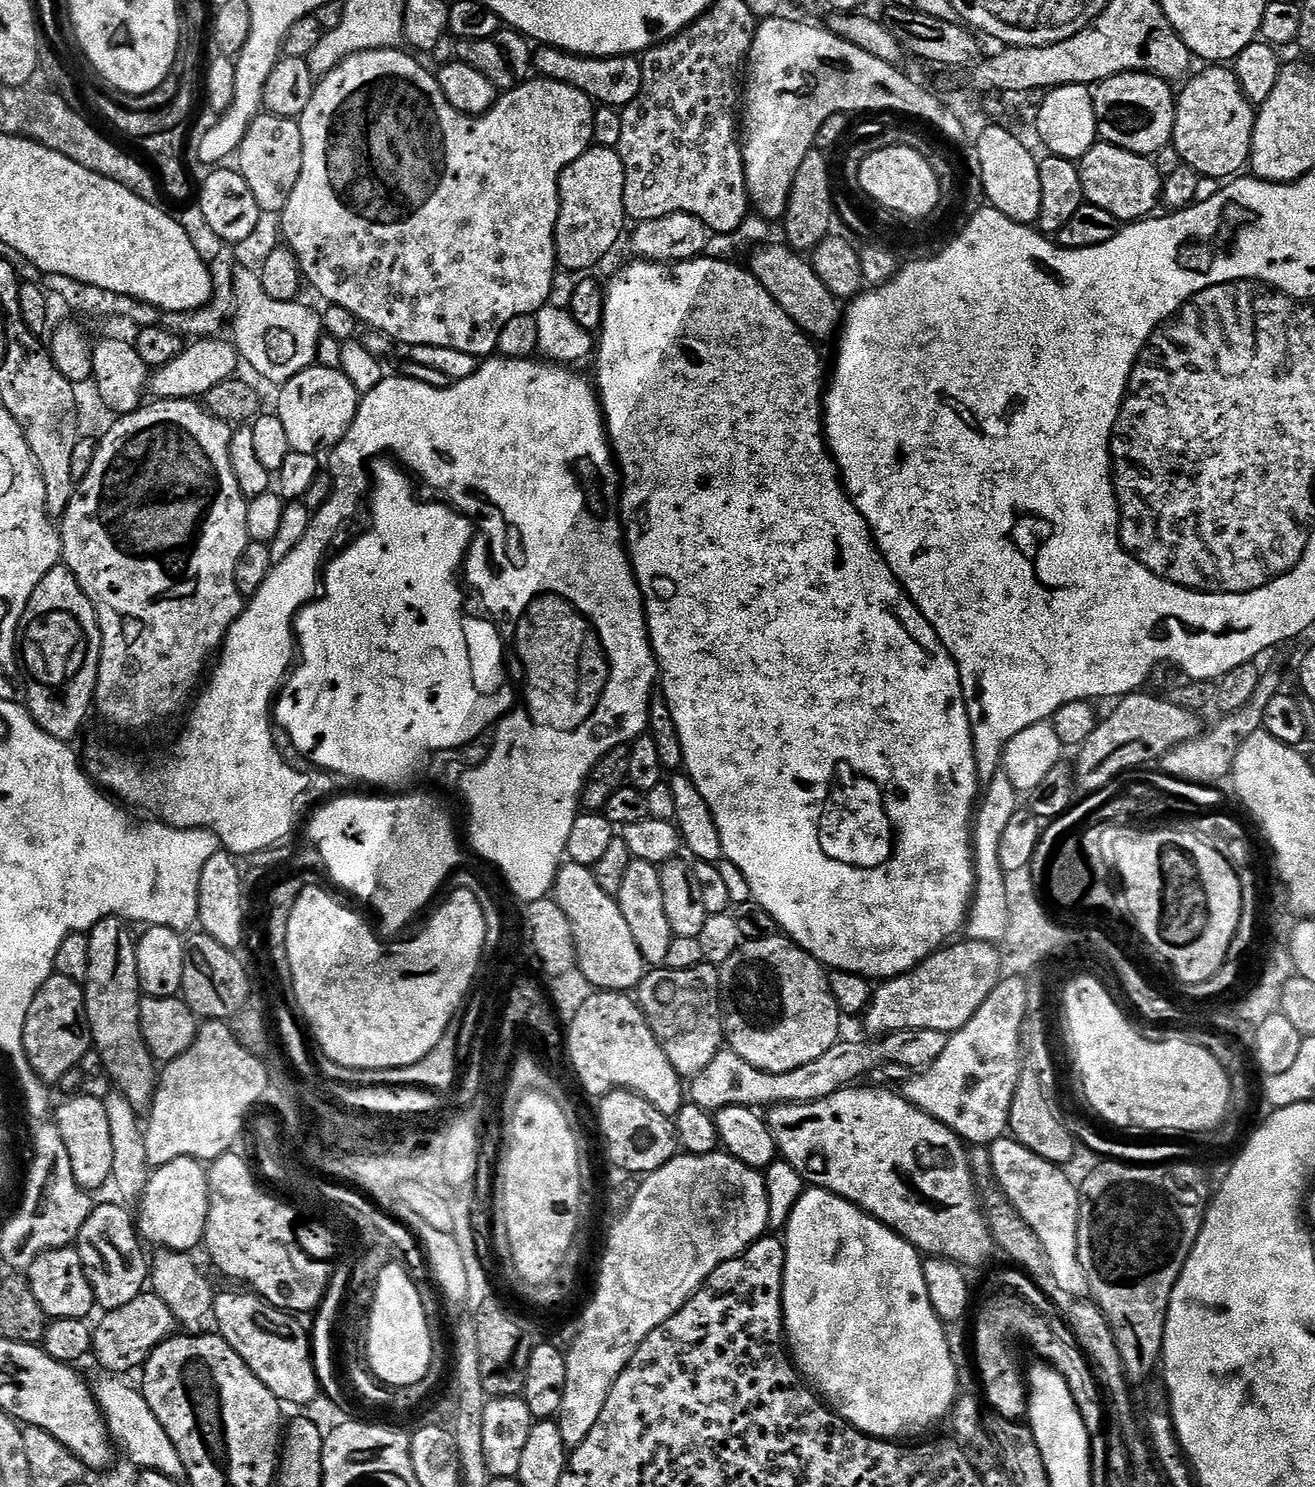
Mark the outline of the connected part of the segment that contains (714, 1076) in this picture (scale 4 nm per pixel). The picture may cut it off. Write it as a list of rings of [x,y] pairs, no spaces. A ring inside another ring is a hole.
[[[906,1030],[905,1032],[889,1032],[879,1038],[872,1038],[869,1044],[855,1044],[845,1039],[838,1042],[822,1058],[814,1058],[814,1062],[806,1062],[806,1066],[798,1066],[798,1070],[790,1070],[782,1074],[774,1074],[766,1070],[758,1070],[758,1066],[750,1066],[746,1058],[731,1050],[721,1050],[698,1075],[690,1080],[690,1100],[700,1108],[717,1110],[731,1104],[755,1110],[768,1110],[778,1104],[805,1104],[818,1102],[830,1094],[839,1092],[857,1083],[859,1076],[872,1072],[876,1067],[897,1064],[907,1070],[923,1070],[934,1063],[938,1054],[946,1050],[949,1033],[942,1030]]]

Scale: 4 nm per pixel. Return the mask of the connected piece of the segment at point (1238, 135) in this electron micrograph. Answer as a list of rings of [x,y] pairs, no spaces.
[[[1208,66],[1205,68],[1208,68],[1205,72],[1198,73],[1196,77],[1193,75],[1187,81],[1189,84],[1181,92],[1179,89],[1176,96],[1176,121],[1172,131],[1172,143],[1176,145],[1181,161],[1192,167],[1200,177],[1224,182],[1243,173],[1240,172],[1243,168],[1245,171],[1249,167],[1252,159],[1252,135],[1256,125],[1257,109],[1240,88],[1232,70],[1224,66]]]

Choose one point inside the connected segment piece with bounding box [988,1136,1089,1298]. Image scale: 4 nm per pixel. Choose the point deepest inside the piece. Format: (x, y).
(1044, 1195)

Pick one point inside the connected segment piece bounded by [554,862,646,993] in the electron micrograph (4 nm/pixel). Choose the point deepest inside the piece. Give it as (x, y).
(605, 952)

